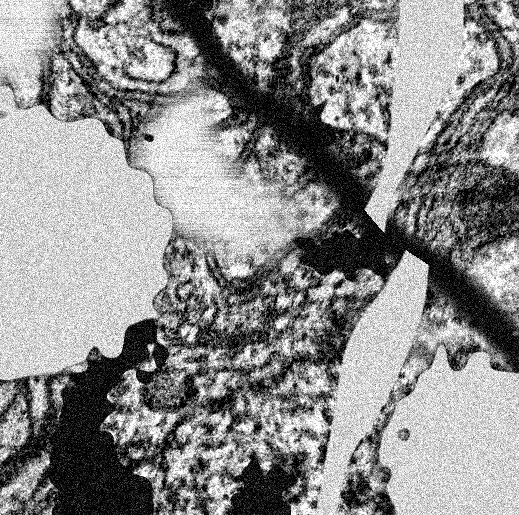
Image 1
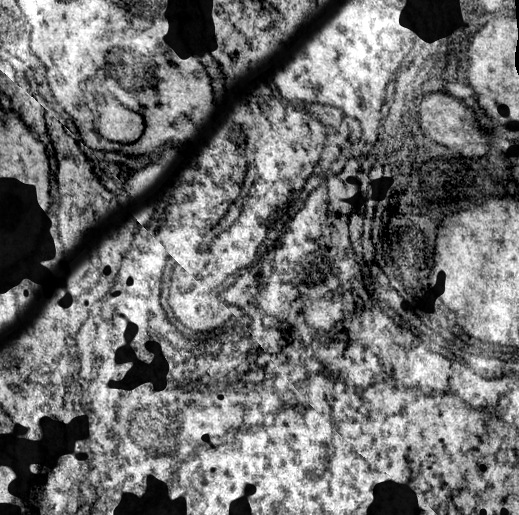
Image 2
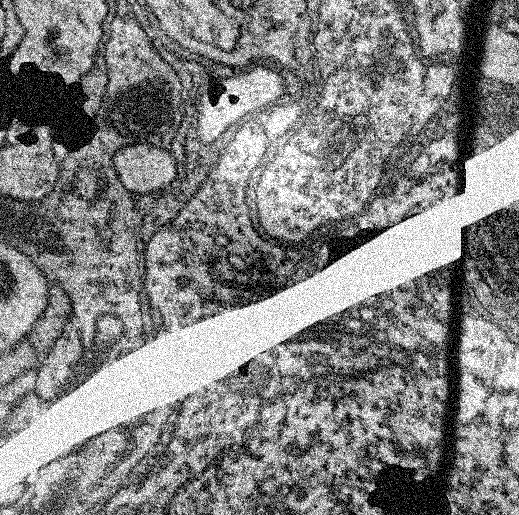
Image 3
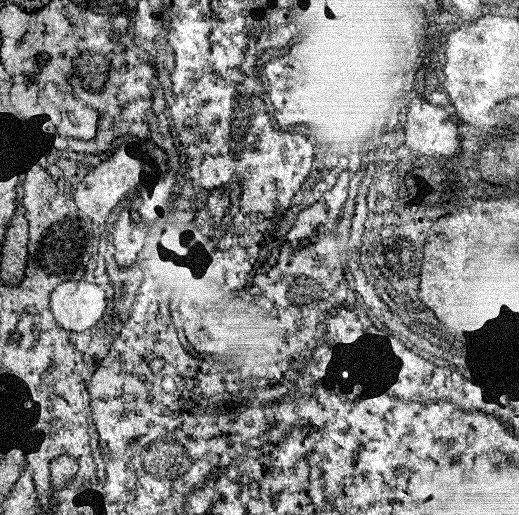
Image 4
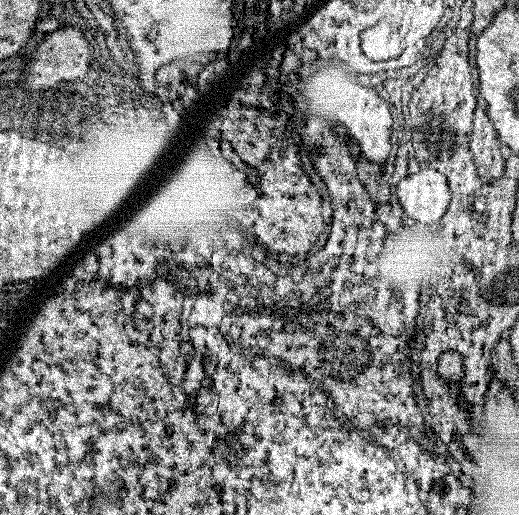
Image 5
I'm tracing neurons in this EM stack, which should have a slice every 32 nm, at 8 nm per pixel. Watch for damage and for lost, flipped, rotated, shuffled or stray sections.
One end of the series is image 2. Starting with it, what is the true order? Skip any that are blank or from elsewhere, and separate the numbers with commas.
2, 5, 1, 4, 3

